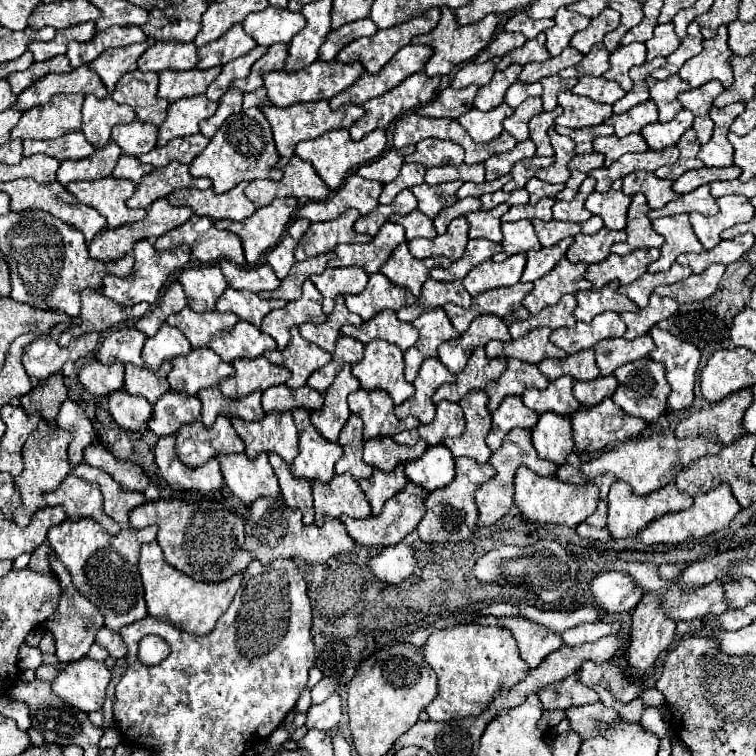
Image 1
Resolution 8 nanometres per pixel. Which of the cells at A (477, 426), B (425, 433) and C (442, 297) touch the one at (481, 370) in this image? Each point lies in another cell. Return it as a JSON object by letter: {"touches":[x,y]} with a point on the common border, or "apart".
{"A":{"touches":[469,392]},"B":{"touches":[446,400]},"C":"apart"}

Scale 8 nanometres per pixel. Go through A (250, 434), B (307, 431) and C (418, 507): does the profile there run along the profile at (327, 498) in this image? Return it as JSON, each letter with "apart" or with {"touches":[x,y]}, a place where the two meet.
{"A":"apart","B":{"touches":[324,482]},"C":{"touches":[355,518]}}

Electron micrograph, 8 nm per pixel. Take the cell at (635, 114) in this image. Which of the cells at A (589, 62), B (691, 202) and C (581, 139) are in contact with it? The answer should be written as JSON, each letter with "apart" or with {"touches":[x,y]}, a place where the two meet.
{"A":"apart","B":"apart","C":{"touches":[612,125]}}

